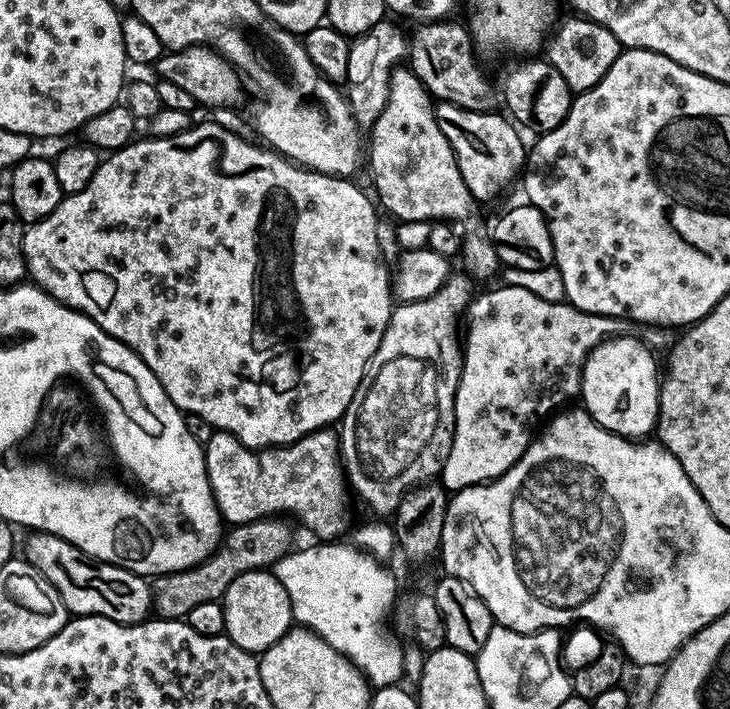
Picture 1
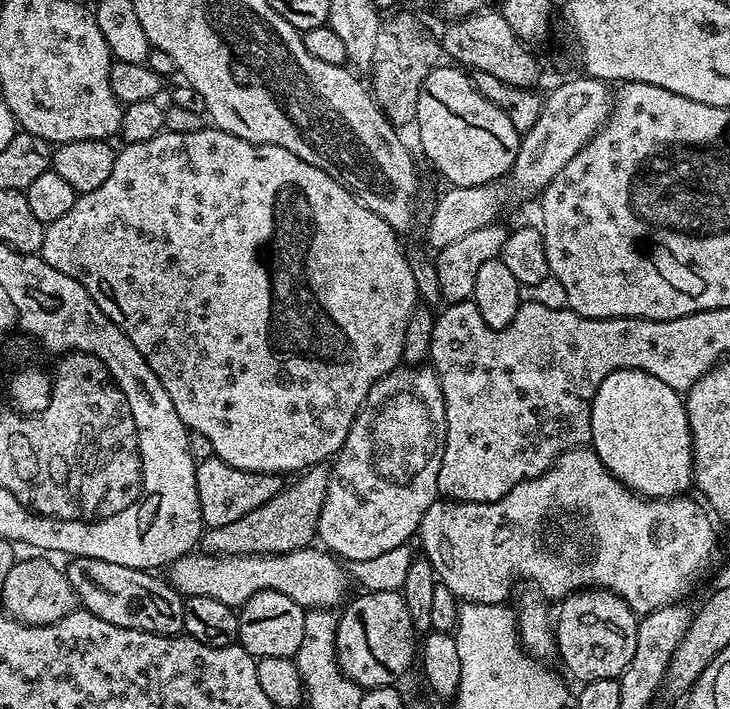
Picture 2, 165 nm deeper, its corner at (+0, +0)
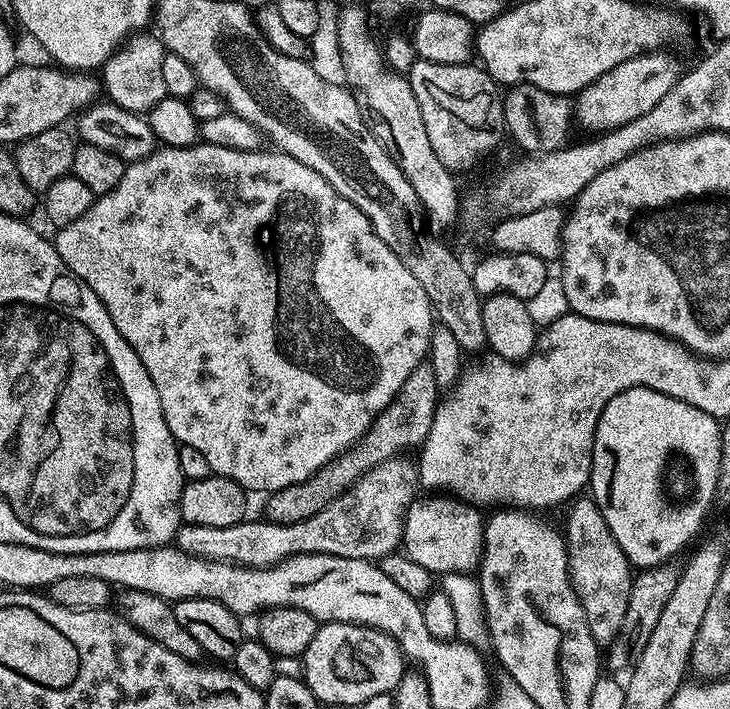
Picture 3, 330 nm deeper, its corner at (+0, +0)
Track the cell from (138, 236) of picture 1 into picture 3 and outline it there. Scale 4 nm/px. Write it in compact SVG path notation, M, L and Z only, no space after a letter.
M203 142L194 143L188 148L157 147L156 151L150 153L146 158L131 161L125 167L122 182L118 182L118 186L114 186L114 190L95 197L90 210L86 210L86 214L82 214L82 218L77 218L75 222L70 222L65 228L59 229L55 233L57 236L54 236L54 243L64 265L83 284L90 286L90 290L94 290L94 294L98 294L98 298L106 306L114 326L118 326L118 334L122 334L122 338L126 338L126 342L130 342L134 354L138 354L138 358L142 358L142 366L146 366L146 374L150 374L150 382L154 382L154 390L158 390L158 402L162 402L162 414L166 418L166 426L170 426L170 434L176 439L177 445L195 446L205 456L206 462L210 462L210 470L213 474L225 476L238 482L240 487L249 493L271 494L286 486L294 486L294 482L306 482L306 478L310 478L318 469L326 466L326 462L330 462L330 458L334 458L339 452L345 452L371 426L376 415L396 397L398 390L402 390L402 382L406 382L406 378L410 378L410 370L425 363L430 346L434 313L430 298L426 294L426 290L422 290L418 278L414 278L414 274L410 274L410 270L406 270L402 258L398 258L398 254L394 254L394 250L390 250L390 246L386 246L386 242L382 242L382 238L378 238L374 226L368 221L366 214L362 214L362 210L358 210L358 206L354 206L354 202L350 202L342 194L338 194L338 190L334 190L334 186L330 186L330 182L326 182L326 178L322 178L322 174L318 174L318 170L310 170L310 166L302 166L302 162L298 162L298 158L290 158L285 152L279 150L264 151L239 152L238 150L226 150L226 146L214 146Z

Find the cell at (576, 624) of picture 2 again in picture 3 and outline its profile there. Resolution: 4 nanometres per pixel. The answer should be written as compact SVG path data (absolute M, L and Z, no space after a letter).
M580 498L572 506L568 514L568 529L562 532L568 550L568 577L572 580L574 594L586 614L590 634L597 645L608 646L622 630L634 569L622 546L618 546L610 534L610 526L606 526L606 518L602 518L596 501Z

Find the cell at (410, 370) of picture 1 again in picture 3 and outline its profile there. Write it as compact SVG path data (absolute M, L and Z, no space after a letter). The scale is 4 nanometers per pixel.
M403 455L392 457L391 460L374 466L350 490L346 490L326 510L314 514L314 518L294 522L293 524L269 524L267 519L245 519L234 526L198 526L197 524L181 523L176 531L175 547L195 556L204 556L208 560L229 560L232 564L245 564L248 568L262 568L285 560L287 556L297 556L303 552L325 552L331 556L342 558L358 558L379 562L383 556L397 551L401 547L404 534L404 518L408 515L408 507L417 499L420 474L415 463L412 464Z

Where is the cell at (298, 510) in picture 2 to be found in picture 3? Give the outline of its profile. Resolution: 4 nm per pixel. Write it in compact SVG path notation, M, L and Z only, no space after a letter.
M425 362L410 370L410 378L402 382L402 390L374 418L374 422L345 452L339 452L326 466L322 466L306 482L294 482L294 486L286 486L282 490L271 493L264 504L263 515L269 524L293 524L314 518L334 498L338 498L350 486L362 478L374 466L391 460L392 457L406 452L406 448L419 449L430 434L430 426L434 422L436 405L441 399L442 390L434 382L434 370Z

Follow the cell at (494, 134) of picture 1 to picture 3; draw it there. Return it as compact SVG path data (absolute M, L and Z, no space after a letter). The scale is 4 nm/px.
M417 58L406 75L410 86L414 90L414 98L418 98L418 110L422 110L422 122L426 122L426 134L430 138L430 146L434 146L434 154L438 154L438 159L441 160L442 166L446 166L454 174L461 174L460 172L466 171L467 168L474 167L483 156L490 155L499 146L500 139L505 139L506 129L504 126L504 101L502 99L502 92L496 81L493 80L492 75L489 72L485 72L483 67L477 66L472 62L466 64L439 64L433 60Z

